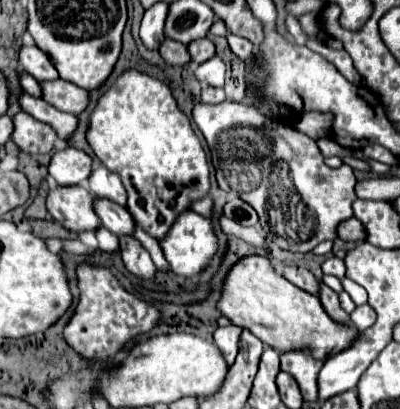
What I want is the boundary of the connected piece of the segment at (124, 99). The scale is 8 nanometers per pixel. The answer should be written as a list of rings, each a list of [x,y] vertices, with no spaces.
[[[134,68],[124,70],[116,78],[116,82],[98,98],[98,104],[90,114],[86,140],[92,146],[94,154],[100,158],[100,162],[110,166],[112,172],[120,174],[122,184],[128,192],[128,212],[156,240],[166,236],[176,216],[184,212],[192,200],[204,198],[210,190],[210,170],[206,154],[188,118],[178,110],[168,86],[144,72],[138,72]]]

